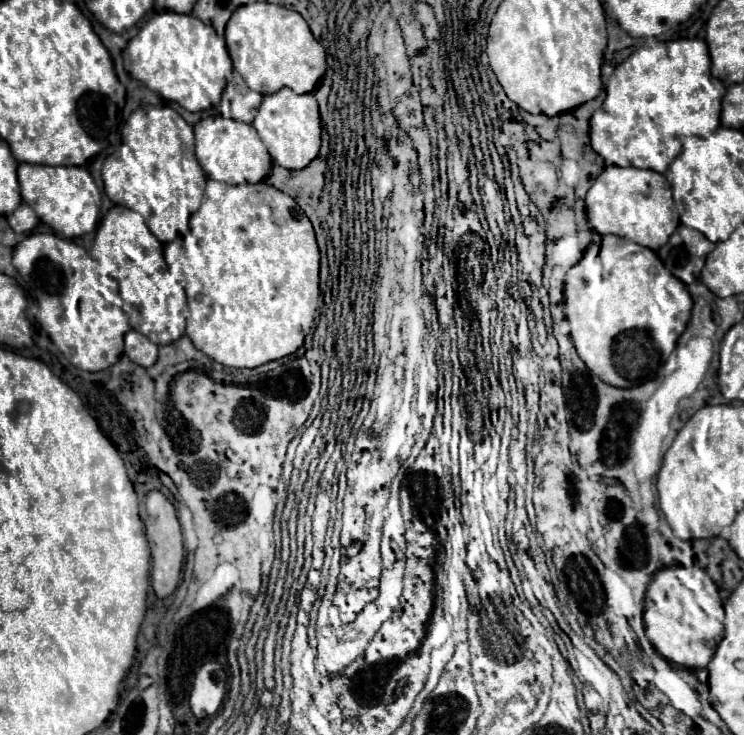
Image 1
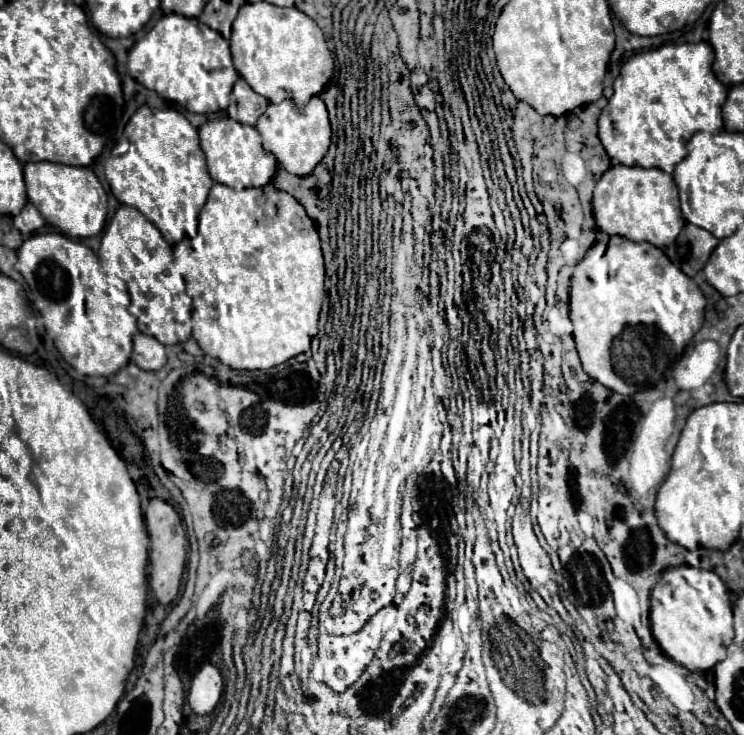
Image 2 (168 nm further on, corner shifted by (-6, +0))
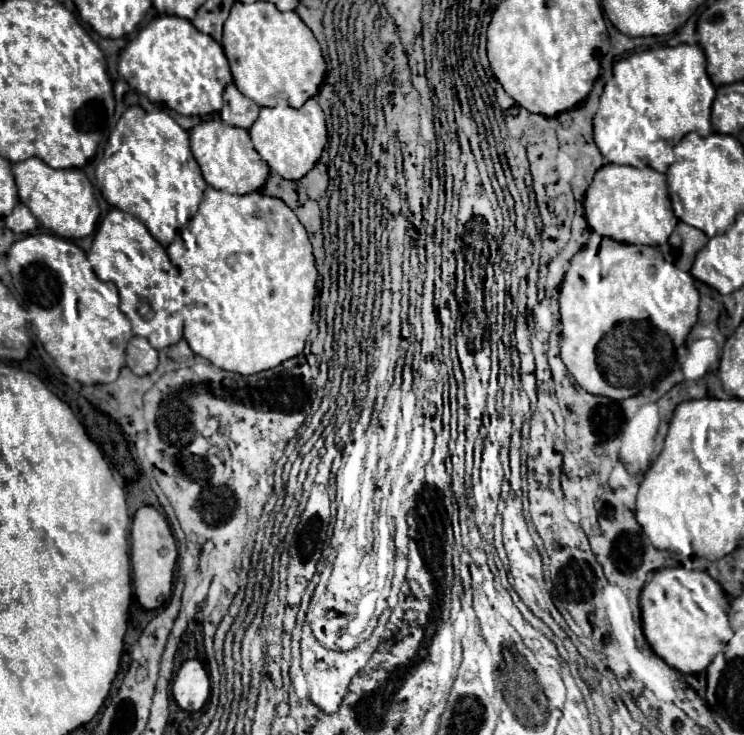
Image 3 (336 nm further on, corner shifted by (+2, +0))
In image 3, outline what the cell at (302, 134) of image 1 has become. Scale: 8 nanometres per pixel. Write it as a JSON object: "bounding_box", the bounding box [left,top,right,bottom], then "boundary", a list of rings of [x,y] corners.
{"bounding_box":[248,98,328,180],"boundary":[[[310,98],[302,108],[290,108],[286,104],[278,104],[274,108],[262,108],[258,120],[248,130],[254,150],[268,162],[270,170],[286,180],[300,180],[306,176],[314,164],[318,162],[324,146],[328,142],[324,112],[320,104]]]}

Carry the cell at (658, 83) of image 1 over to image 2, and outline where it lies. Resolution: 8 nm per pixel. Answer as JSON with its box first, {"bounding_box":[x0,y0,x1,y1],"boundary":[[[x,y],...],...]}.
{"bounding_box":[598,42,728,172],"boundary":[[[698,42],[638,52],[622,64],[614,94],[598,120],[598,138],[612,166],[664,166],[664,172],[672,172],[688,154],[686,144],[692,134],[722,130],[722,106],[728,88],[714,76],[712,62],[712,46]]]}

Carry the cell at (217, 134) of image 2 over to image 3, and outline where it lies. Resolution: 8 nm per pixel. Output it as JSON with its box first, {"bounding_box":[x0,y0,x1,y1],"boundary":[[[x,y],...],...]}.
{"bounding_box":[189,118,270,196],"boundary":[[[210,118],[210,120],[204,120],[202,124],[194,126],[190,130],[189,139],[192,154],[202,170],[202,176],[212,188],[226,190],[230,194],[240,194],[240,196],[262,190],[262,186],[270,174],[270,168],[260,158],[260,154],[254,150],[246,130],[228,126],[218,118]]]}

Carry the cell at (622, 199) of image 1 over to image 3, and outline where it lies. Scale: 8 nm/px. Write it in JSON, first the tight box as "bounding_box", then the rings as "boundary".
{"bounding_box":[584,164,678,246],"boundary":[[[604,164],[588,192],[586,192],[586,200],[584,200],[584,216],[587,221],[590,234],[592,232],[601,237],[612,238],[616,242],[624,242],[624,244],[646,244],[646,246],[662,246],[668,242],[674,226],[678,224],[678,218],[672,212],[672,204],[670,204],[670,196],[668,196],[668,184],[666,184],[666,176],[652,170],[652,168],[632,168],[632,166],[618,166],[618,164]]]}

